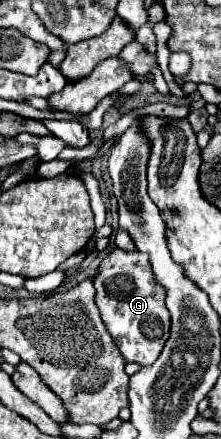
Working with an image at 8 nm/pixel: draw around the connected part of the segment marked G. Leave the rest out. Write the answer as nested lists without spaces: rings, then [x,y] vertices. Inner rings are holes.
[[[121,249],[111,251],[95,275],[95,301],[101,311],[107,331],[115,339],[121,355],[129,363],[151,365],[159,357],[165,341],[169,339],[171,317],[165,307],[165,291],[155,281],[147,255]]]

